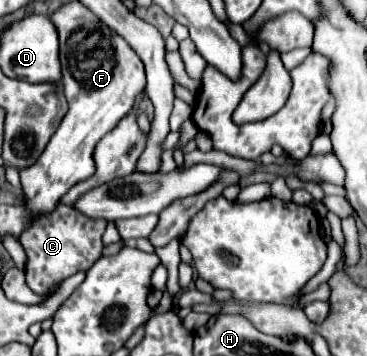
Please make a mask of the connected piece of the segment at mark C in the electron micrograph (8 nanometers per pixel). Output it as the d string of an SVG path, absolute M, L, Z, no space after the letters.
M57 204L55 212L35 216L35 220L19 236L19 242L23 244L27 254L27 286L31 286L35 294L47 296L61 280L77 272L87 272L103 256L101 238L105 226L105 220L91 220L65 204Z

